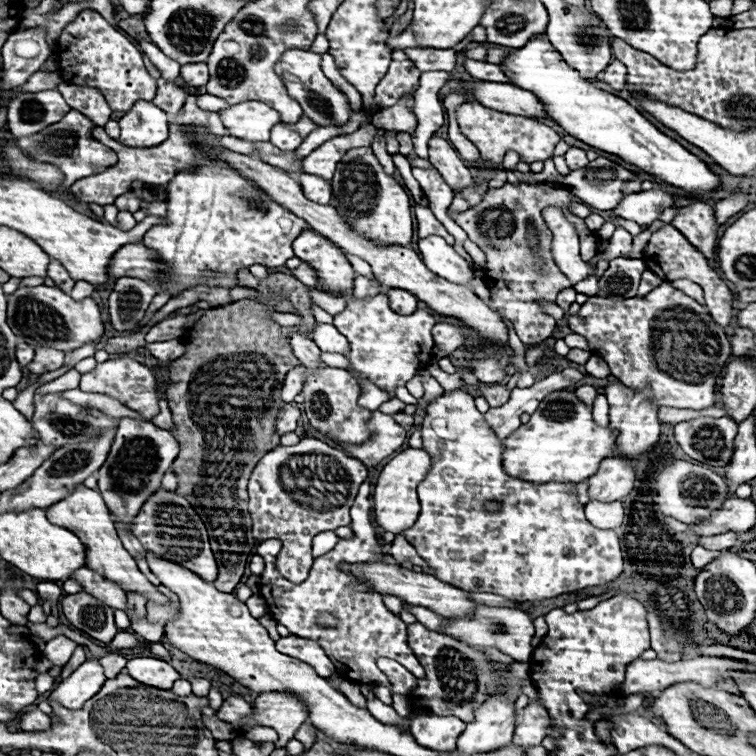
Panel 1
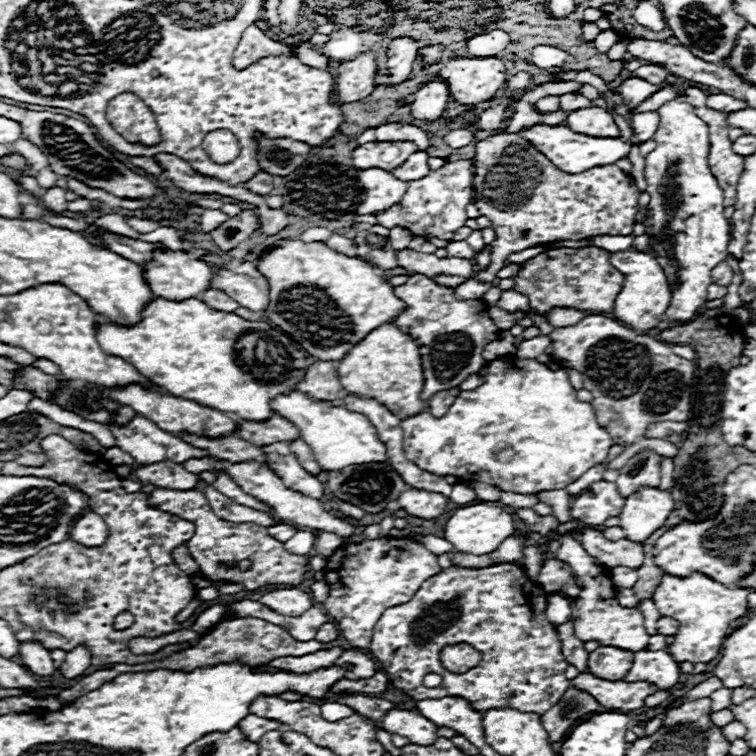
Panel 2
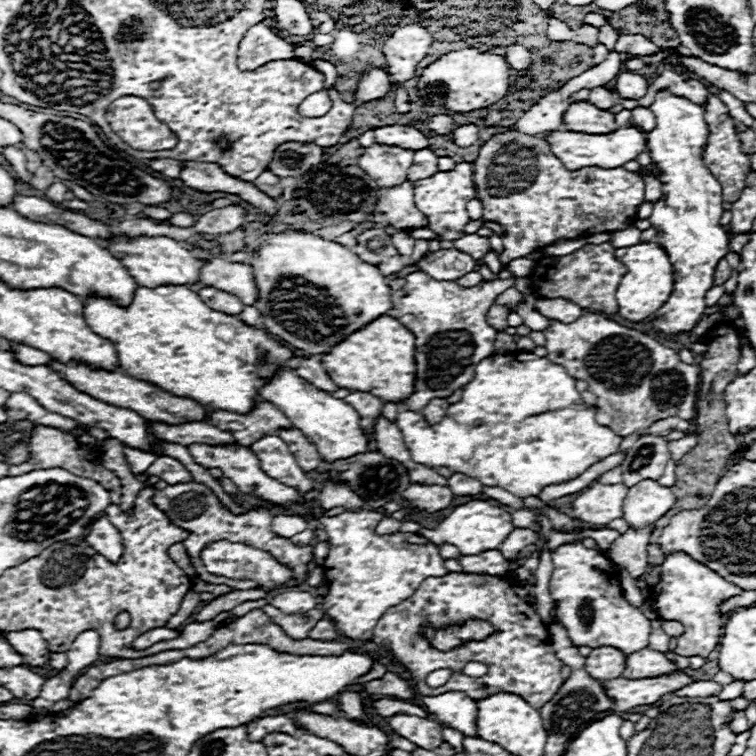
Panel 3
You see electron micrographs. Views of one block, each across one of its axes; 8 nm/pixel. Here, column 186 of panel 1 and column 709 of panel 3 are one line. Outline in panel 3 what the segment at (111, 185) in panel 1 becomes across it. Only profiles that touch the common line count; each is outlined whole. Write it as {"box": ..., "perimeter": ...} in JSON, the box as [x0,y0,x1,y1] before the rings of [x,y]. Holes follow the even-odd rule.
{"box":[702,96,750,202],"perimeter":[[[716,96],[708,98],[708,102],[704,104],[704,112],[706,112],[704,114],[706,124],[710,128],[708,144],[702,152],[704,164],[718,178],[718,182],[722,182],[724,202],[736,202],[742,194],[742,188],[744,188],[744,182],[746,182],[746,176],[748,176],[748,170],[750,170],[750,158],[748,158],[748,154],[742,152],[738,132],[736,132],[736,126],[734,126],[734,118],[728,114],[728,108]]]}

